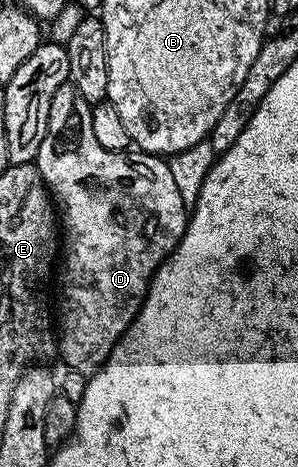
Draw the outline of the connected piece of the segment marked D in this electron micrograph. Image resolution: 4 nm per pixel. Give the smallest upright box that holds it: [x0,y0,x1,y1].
[35,83,189,370]

